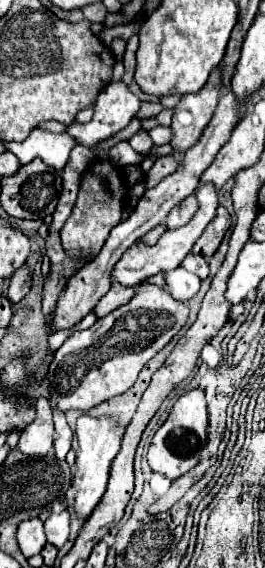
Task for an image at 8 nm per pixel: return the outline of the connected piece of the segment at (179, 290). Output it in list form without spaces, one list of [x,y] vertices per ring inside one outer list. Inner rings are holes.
[[[177,267],[175,271],[165,271],[167,277],[167,289],[179,299],[179,301],[189,301],[197,291],[201,279],[183,267]]]

